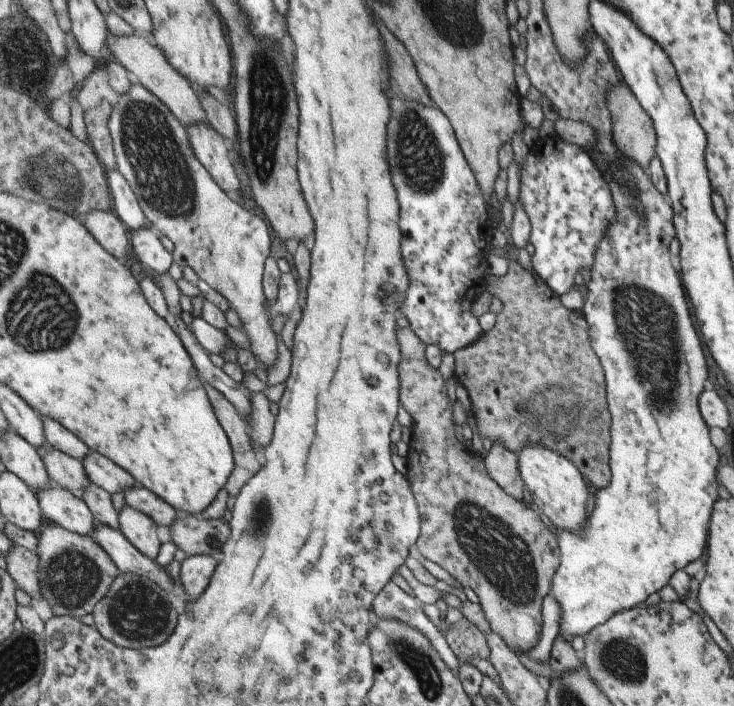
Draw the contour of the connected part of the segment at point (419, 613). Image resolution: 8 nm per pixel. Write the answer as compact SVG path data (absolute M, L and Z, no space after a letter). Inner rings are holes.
M389 580L381 588L381 592L373 598L372 611L381 620L400 620L403 624L407 624L411 630L421 632L429 640L431 648L437 652L441 662L451 670L455 678L459 678L459 660L451 652L444 631L439 630L425 617L423 610L421 610L422 605L417 598L409 596Z

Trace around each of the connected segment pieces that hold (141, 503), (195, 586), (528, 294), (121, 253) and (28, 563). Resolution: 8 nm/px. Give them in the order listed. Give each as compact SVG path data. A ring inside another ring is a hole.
M139 484L124 491L123 496L127 506L149 516L157 524L157 527L168 528L173 524L173 519L177 517L169 504L165 504L161 498L157 498L153 492L149 492Z
M191 555L180 563L178 580L190 600L201 596L209 586L209 580L217 566L217 559L218 557L214 555Z
M515 259L508 260L504 275L497 277L487 274L482 288L483 292L503 302L527 304L503 304L503 310L496 314L492 327L483 329L475 342L453 353L452 374L467 391L479 436L489 438L491 443L499 442L514 453L523 446L544 446L574 464L585 480L597 489L605 488L610 479L610 414L603 370L591 350L585 318L578 311L563 307L558 300L559 295L551 292L534 271L524 269Z
M112 210L89 211L82 220L84 227L89 231L93 240L113 258L122 262L127 254L126 226L115 216Z
M19 545L11 546L9 554L4 558L6 571L16 584L31 598L34 606L41 607L41 588L37 578L37 555Z

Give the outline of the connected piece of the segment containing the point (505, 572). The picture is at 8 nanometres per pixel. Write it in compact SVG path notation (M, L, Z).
M409 327L397 329L397 344L399 344L399 354L401 354L401 360L399 361L399 366L397 366L399 378L398 402L400 405L402 404L405 412L407 412L412 419L412 435L405 455L407 460L406 477L408 479L409 488L412 490L420 518L418 537L413 546L412 553L418 557L422 556L427 558L427 560L431 560L431 562L435 562L439 568L443 568L447 574L450 574L462 586L473 590L481 606L483 616L485 616L485 620L487 624L489 624L490 630L501 637L501 640L503 640L513 652L523 652L526 654L535 646L535 642L539 640L541 632L541 604L543 598L550 593L551 579L553 578L553 573L557 570L557 566L559 566L559 550L556 535L552 529L547 529L547 522L539 511L533 511L527 505L521 503L521 501L511 498L509 494L505 494L505 491L501 490L501 487L496 482L493 482L493 479L489 476L489 472L485 470L481 457L465 449L457 442L454 434L456 425L452 420L453 402L451 403L449 401L441 374L429 366L425 359L424 352L426 345L421 344L421 340L413 334L413 330Z

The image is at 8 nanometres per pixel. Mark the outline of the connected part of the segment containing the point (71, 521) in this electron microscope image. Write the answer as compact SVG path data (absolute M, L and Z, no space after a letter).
M57 484L34 492L45 521L61 526L69 532L85 536L92 532L94 520L83 499Z

